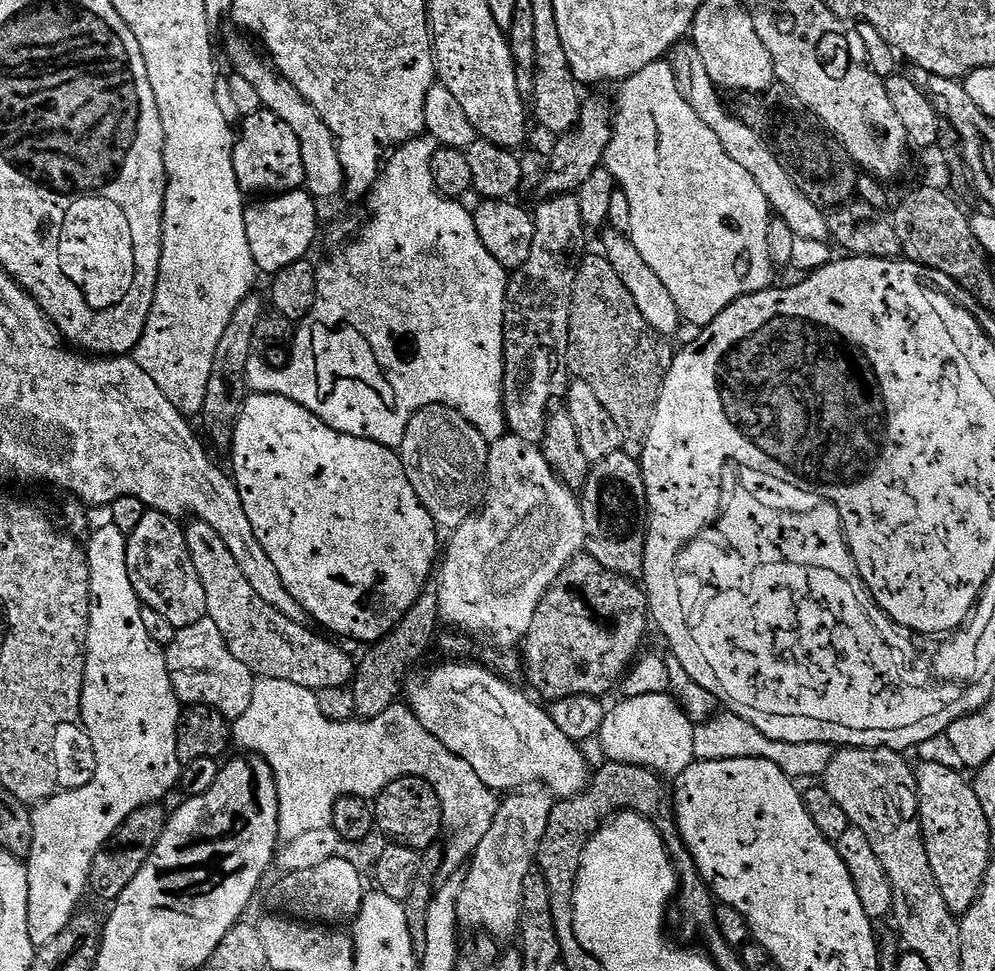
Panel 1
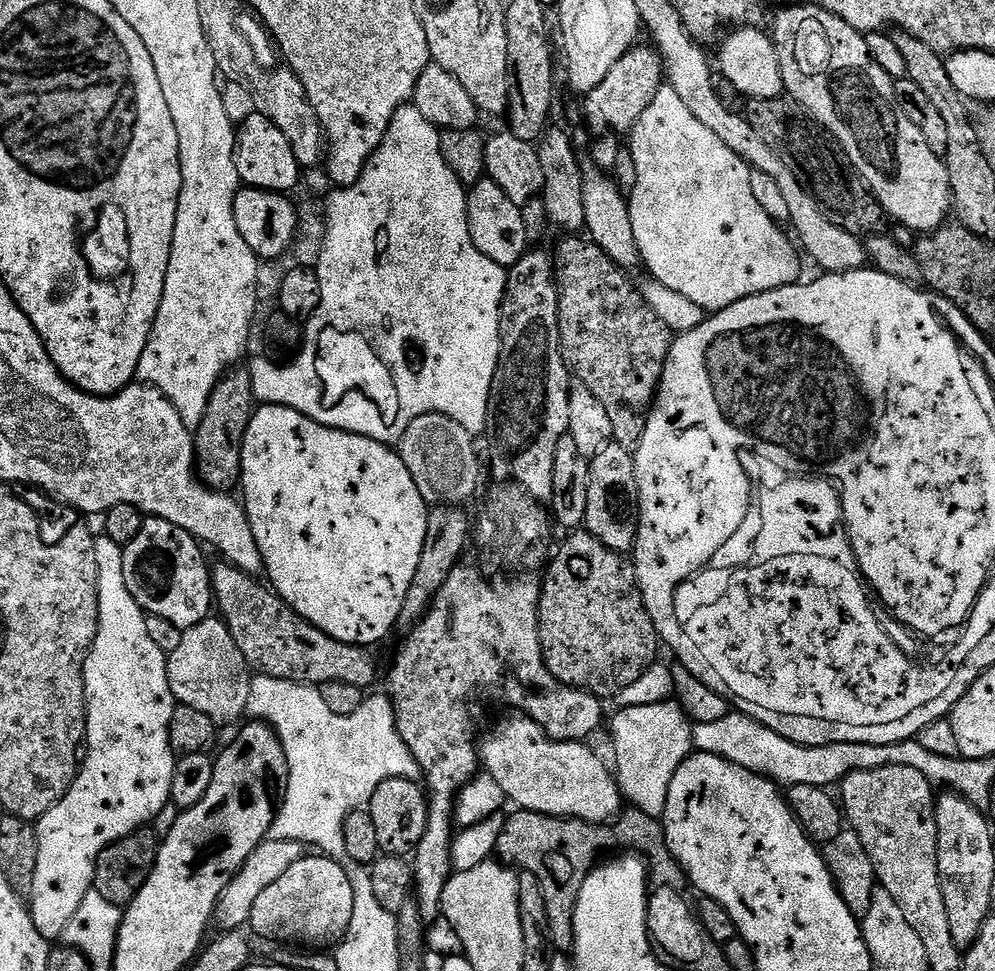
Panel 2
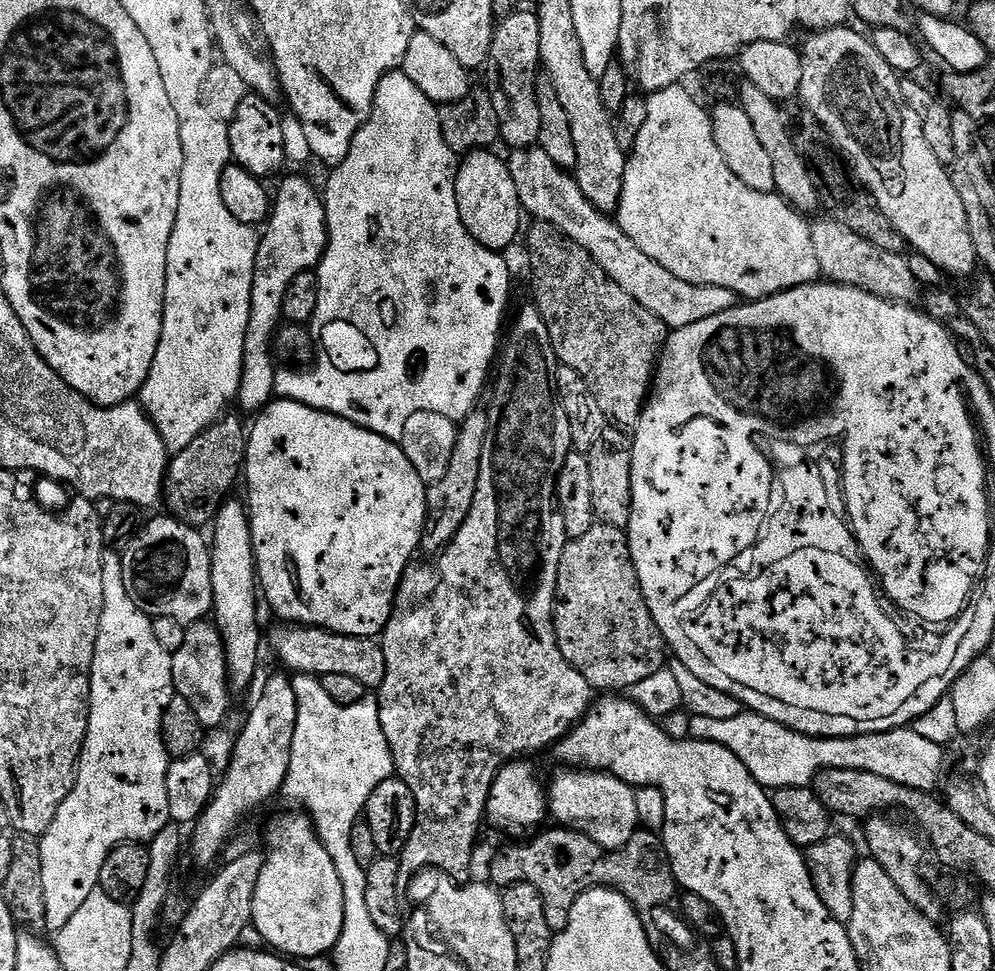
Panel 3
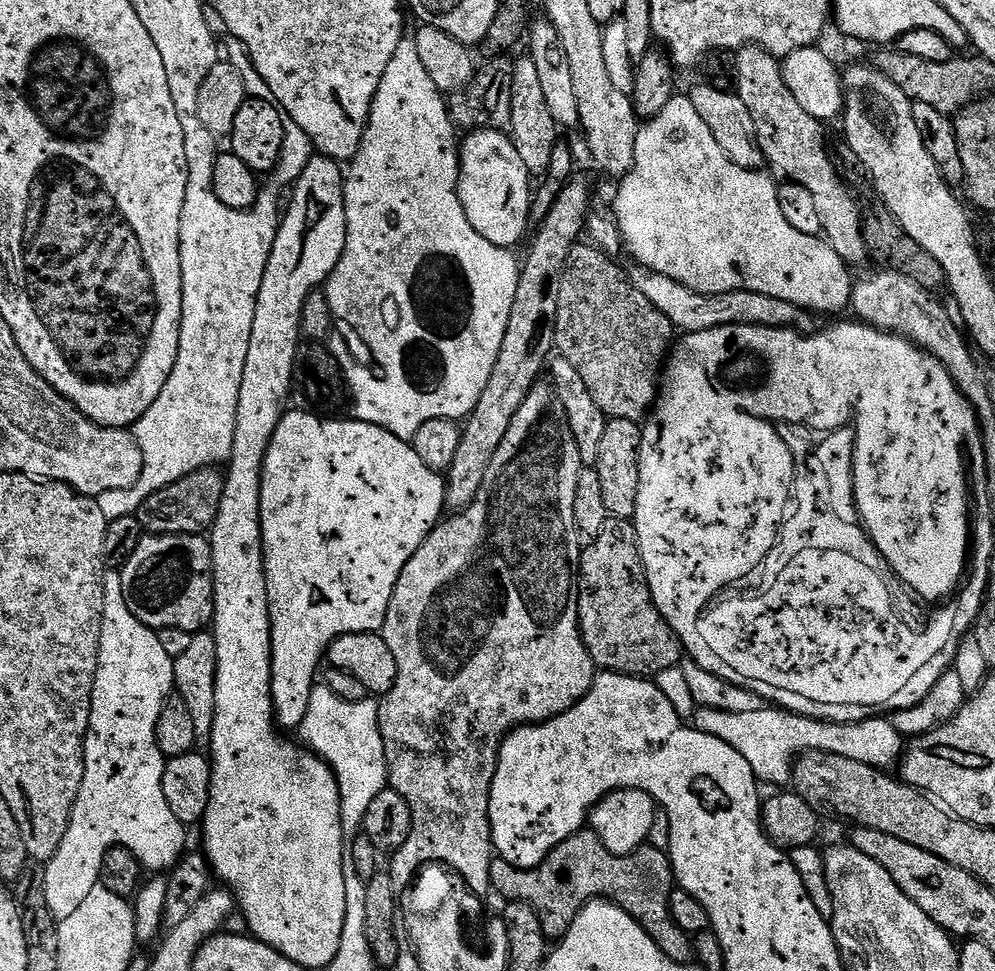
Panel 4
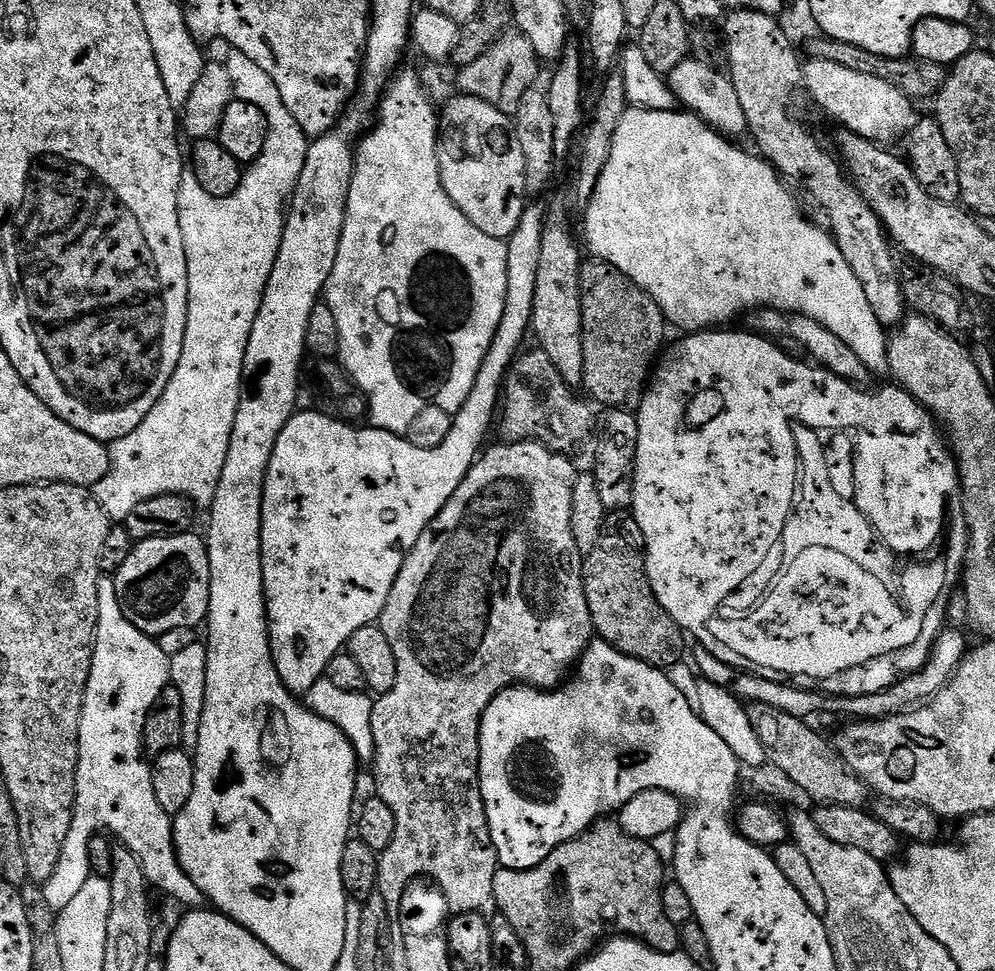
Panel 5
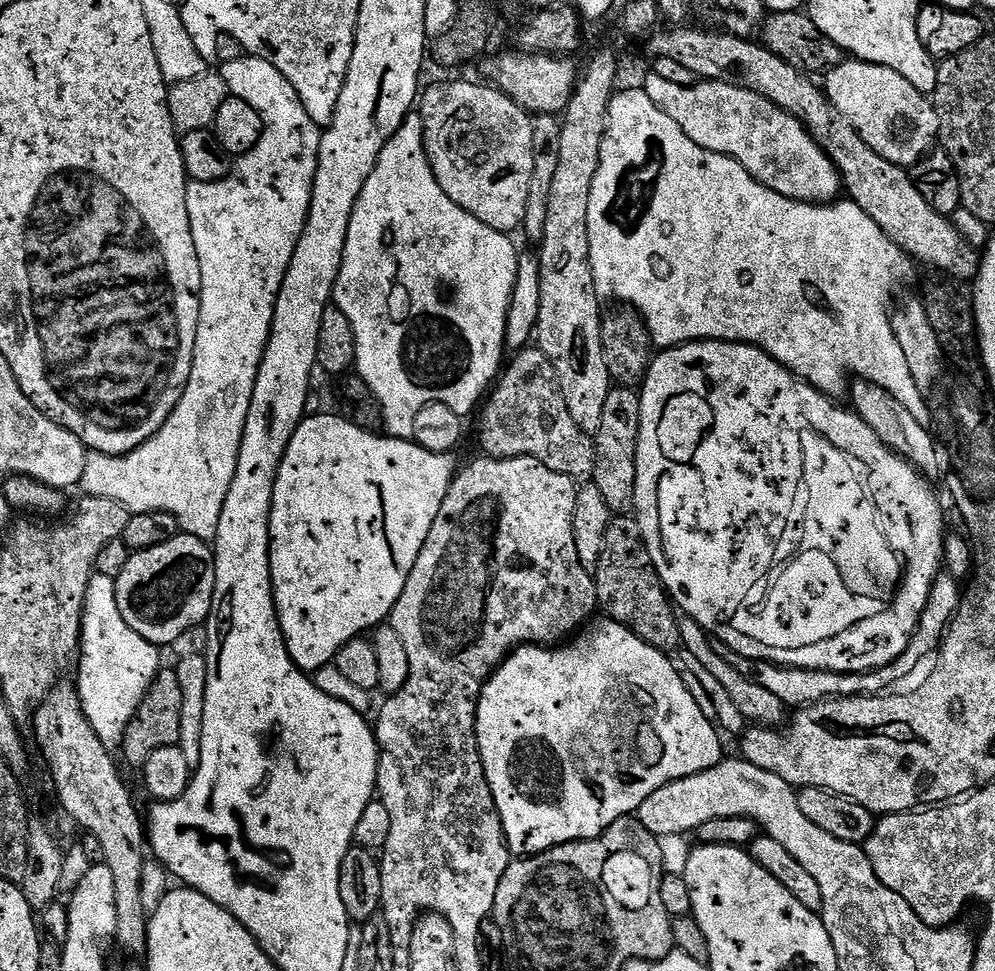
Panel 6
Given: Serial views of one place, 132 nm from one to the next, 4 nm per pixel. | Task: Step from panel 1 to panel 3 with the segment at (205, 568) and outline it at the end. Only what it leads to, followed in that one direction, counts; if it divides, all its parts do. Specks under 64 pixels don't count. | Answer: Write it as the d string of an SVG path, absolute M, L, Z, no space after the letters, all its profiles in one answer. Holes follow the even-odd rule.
M280 626L272 632L272 648L276 656L289 668L289 673L315 676L346 674L362 682L366 690L379 690L386 678L386 654L379 639L367 636L343 636L311 626Z

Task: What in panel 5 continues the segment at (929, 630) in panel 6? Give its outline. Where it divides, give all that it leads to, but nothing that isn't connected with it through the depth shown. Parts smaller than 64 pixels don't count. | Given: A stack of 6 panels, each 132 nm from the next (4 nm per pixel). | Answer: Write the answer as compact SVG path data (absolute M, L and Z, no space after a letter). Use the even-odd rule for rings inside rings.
M945 627L937 638L936 644L929 654L928 661L925 662L920 671L913 672L884 691L870 693L868 696L821 694L819 691L800 689L795 684L781 682L779 679L769 678L764 674L756 674L760 676L736 676L738 672L735 667L723 664L718 658L714 658L714 654L710 654L702 647L695 649L697 660L695 660L695 663L697 665L704 664L704 672L702 670L703 679L715 684L730 686L731 691L745 701L774 706L778 710L786 710L786 714L794 714L801 718L812 718L815 712L838 712L844 706L844 712L848 715L848 718L885 720L888 716L899 716L902 712L915 709L917 706L931 700L933 696L938 695L945 688L970 648L970 643L968 644L967 638L962 633L964 632L959 627ZM779 682L783 684L779 684Z

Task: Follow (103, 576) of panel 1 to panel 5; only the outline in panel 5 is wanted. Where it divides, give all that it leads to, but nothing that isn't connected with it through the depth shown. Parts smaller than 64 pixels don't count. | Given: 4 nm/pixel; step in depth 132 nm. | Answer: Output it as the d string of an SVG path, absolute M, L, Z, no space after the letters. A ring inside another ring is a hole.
M112 578L101 579L98 590L98 626L96 627L96 645L90 666L90 678L86 682L86 694L82 706L82 718L78 730L78 770L76 771L76 805L72 811L70 834L66 834L66 846L62 846L62 858L58 858L58 866L54 866L54 874L43 881L46 902L56 913L66 910L70 902L86 886L88 877L92 875L90 866L90 842L101 830L111 834L123 847L129 848L142 862L142 870L146 874L149 885L160 892L165 892L172 900L177 900L188 910L200 910L209 903L206 894L194 886L190 874L182 870L180 859L176 853L173 817L158 803L154 795L152 781L152 764L144 751L144 727L150 710L158 702L158 698L169 687L170 658L162 654L159 643L147 636L138 626L126 618L122 606L118 602L116 581Z

